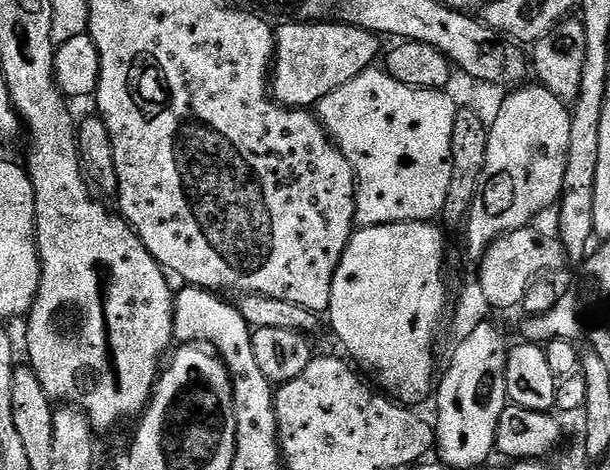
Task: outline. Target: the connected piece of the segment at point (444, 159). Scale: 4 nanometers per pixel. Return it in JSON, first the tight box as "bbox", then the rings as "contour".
{"bbox":[318,66,459,225],"contour":[[[371,66],[352,78],[352,82],[332,90],[332,94],[318,101],[318,119],[354,168],[359,225],[430,222],[441,213],[448,198],[448,182],[452,182],[452,126],[459,109],[448,93],[404,86],[381,67]]]}

